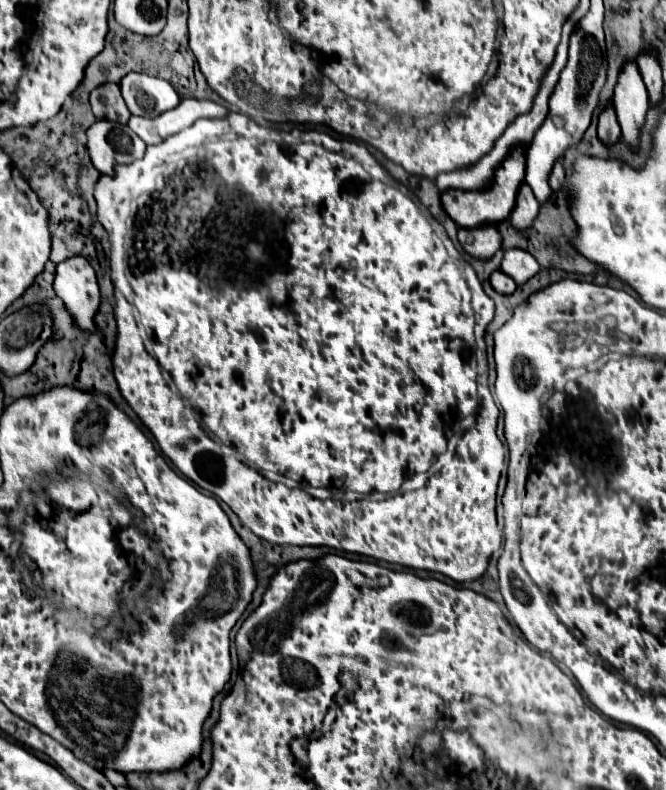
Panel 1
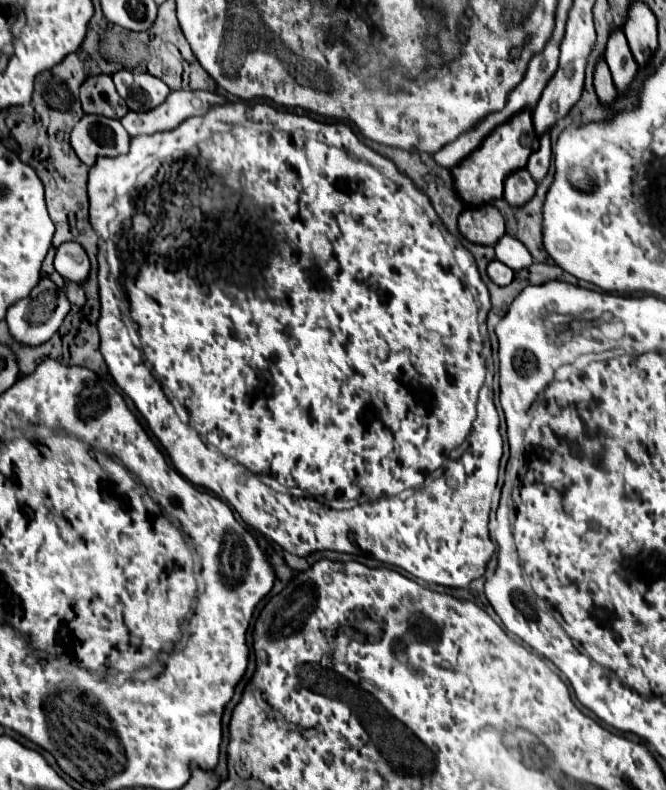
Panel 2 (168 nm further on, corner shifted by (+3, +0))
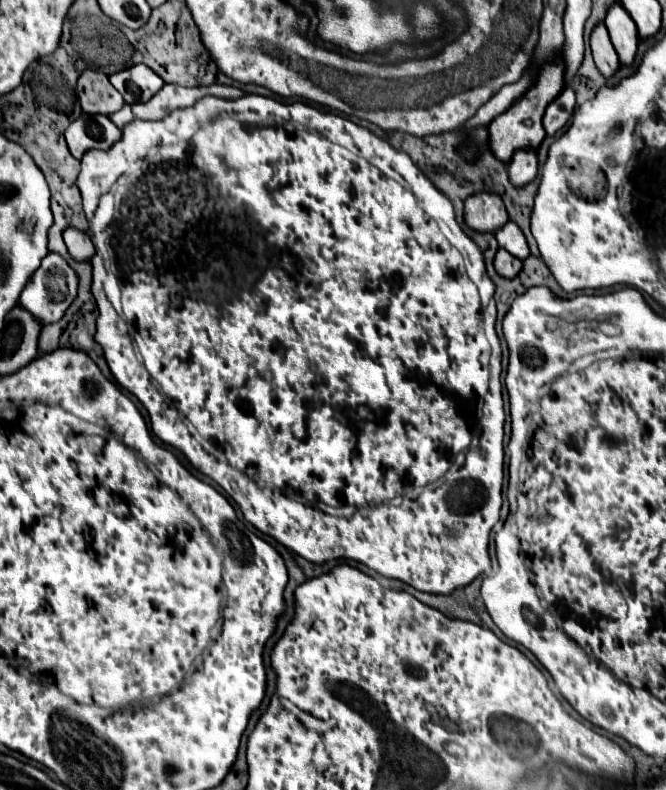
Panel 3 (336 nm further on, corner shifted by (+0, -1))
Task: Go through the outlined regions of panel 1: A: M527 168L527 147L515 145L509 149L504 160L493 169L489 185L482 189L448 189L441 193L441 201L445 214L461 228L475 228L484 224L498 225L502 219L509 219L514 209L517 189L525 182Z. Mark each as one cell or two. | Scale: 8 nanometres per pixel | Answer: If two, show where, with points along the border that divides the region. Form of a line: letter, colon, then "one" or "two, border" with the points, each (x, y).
A: one

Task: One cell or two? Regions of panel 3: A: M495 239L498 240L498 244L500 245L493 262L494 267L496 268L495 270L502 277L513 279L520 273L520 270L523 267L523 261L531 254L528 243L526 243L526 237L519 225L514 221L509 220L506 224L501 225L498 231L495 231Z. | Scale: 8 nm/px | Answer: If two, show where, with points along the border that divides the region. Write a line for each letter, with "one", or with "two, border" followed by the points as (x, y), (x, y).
A: two, border (500, 248), (505, 248), (522, 262)

